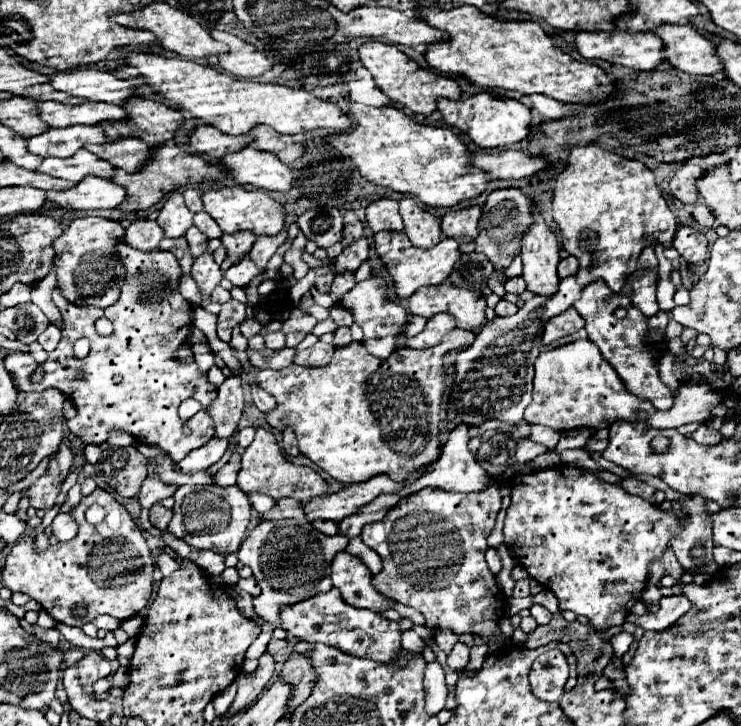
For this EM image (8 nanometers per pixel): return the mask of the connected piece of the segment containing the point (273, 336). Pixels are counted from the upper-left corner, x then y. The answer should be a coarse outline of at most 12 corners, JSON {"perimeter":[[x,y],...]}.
{"perimeter":[[283,332],[265,336],[265,348],[279,350],[285,346]]}

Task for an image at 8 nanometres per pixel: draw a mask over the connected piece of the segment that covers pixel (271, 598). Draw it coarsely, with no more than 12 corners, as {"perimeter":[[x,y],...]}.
{"perimeter":[[259,520],[239,548],[255,612],[331,590],[345,536],[309,520]]}

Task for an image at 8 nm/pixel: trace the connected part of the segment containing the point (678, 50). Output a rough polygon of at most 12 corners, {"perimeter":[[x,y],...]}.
{"perimeter":[[665,24],[665,60],[687,74],[723,70],[691,24]]}

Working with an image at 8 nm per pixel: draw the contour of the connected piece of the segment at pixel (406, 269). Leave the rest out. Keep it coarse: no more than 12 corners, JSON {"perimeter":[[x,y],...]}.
{"perimeter":[[405,232],[375,234],[399,298],[447,280],[461,258],[447,236],[413,248]]}

